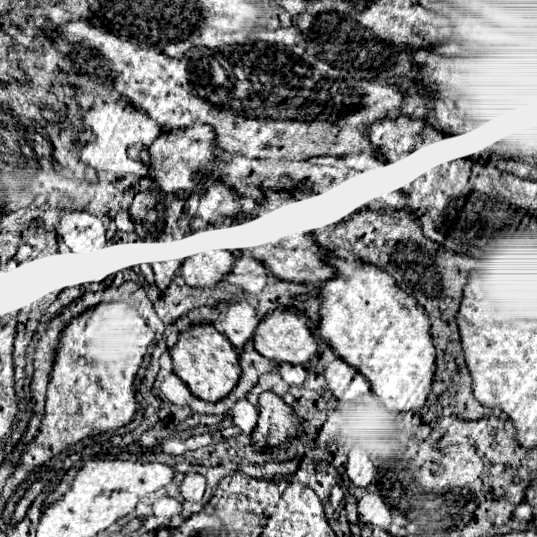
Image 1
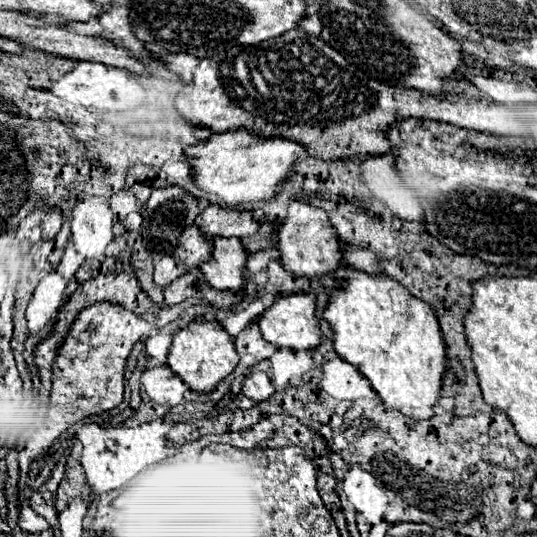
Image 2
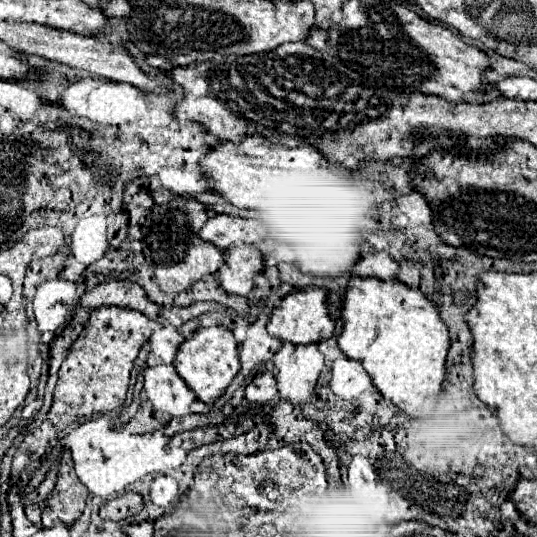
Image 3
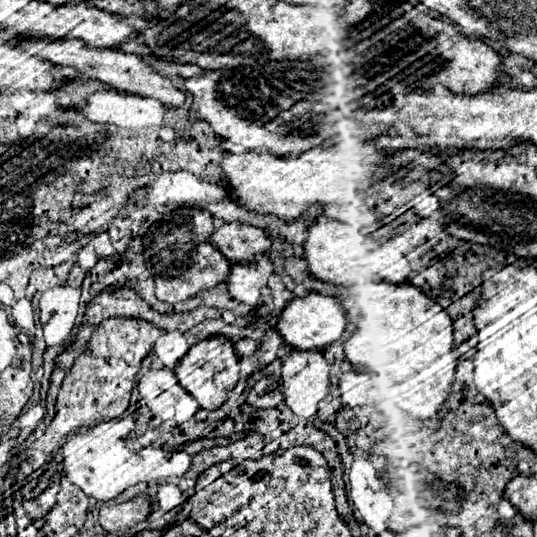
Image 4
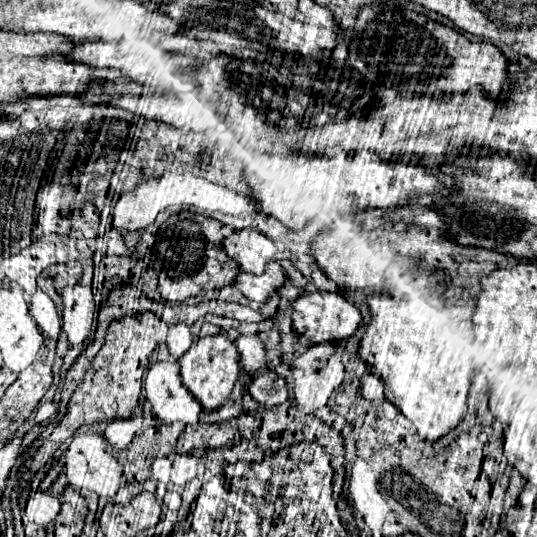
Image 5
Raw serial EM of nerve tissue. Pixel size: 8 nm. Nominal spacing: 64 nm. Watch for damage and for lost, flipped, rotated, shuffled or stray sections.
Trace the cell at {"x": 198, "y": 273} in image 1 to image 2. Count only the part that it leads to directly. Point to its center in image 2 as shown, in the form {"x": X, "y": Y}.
{"x": 225, "y": 272}

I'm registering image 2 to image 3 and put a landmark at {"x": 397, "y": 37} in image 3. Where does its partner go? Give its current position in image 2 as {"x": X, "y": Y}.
{"x": 390, "y": 27}

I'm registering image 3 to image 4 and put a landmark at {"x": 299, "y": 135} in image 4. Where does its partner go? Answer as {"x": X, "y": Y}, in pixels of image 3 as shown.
{"x": 297, "y": 128}

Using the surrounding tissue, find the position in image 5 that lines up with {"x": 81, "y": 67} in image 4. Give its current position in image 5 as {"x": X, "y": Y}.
{"x": 92, "y": 64}

